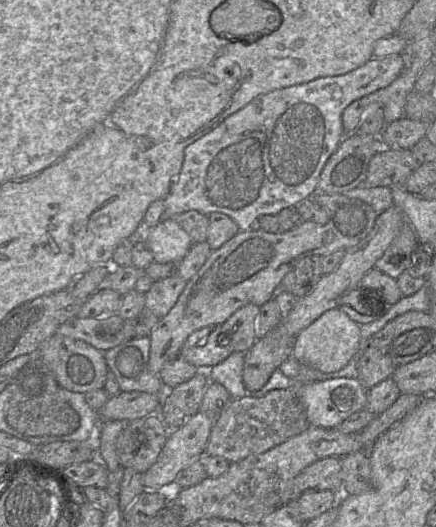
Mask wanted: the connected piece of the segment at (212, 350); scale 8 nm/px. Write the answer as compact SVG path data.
M214 324L194 331L184 342L180 354L186 361L195 365L199 370L209 370L211 367L225 360L233 353L230 345L223 346L219 342L221 324Z

